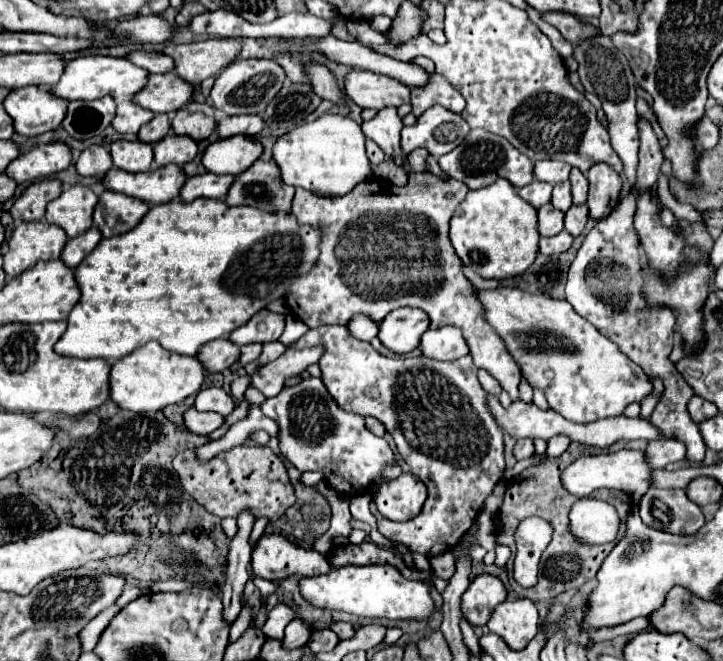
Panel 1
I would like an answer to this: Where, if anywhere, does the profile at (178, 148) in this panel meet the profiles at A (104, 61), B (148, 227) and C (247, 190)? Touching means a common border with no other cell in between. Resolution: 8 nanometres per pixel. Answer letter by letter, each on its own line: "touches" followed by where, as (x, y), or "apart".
A: apart
B: apart
C: apart

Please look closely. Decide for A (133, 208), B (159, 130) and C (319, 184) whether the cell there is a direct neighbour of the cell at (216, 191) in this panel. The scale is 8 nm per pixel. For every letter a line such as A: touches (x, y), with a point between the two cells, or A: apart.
A: apart
B: apart
C: apart

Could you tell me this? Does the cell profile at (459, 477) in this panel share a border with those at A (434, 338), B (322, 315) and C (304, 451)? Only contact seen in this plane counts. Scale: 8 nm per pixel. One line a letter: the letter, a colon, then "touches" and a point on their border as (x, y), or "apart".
A: touches (442, 360)
B: touches (328, 324)
C: touches (337, 401)

